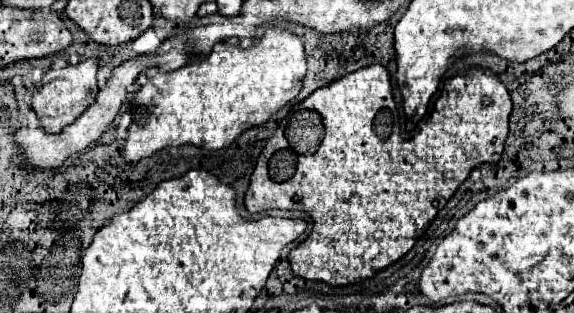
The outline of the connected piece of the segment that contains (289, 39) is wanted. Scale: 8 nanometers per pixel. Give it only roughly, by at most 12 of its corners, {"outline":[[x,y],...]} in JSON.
{"outline":[[266,26],[150,68],[126,162],[218,150],[298,96],[300,36]]}

